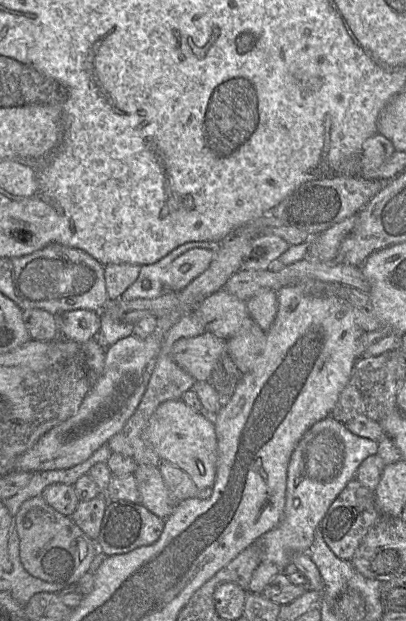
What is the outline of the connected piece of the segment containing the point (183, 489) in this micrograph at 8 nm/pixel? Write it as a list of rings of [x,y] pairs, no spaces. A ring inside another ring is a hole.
[[[161,462],[159,469],[174,505],[191,498],[208,499],[213,493],[213,488],[199,489],[190,476],[176,465]]]

